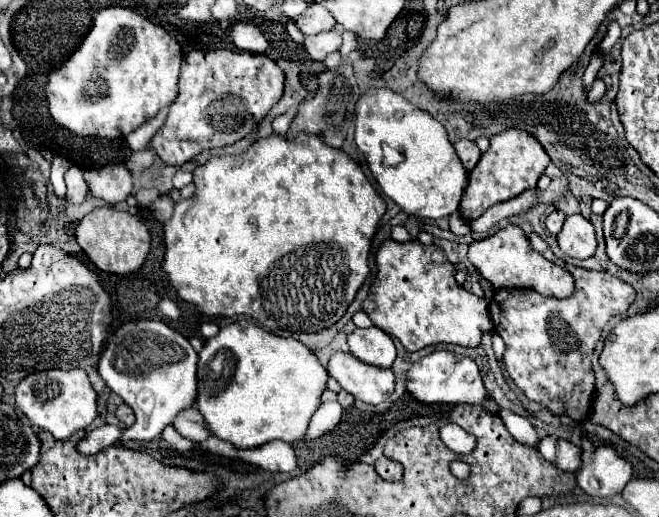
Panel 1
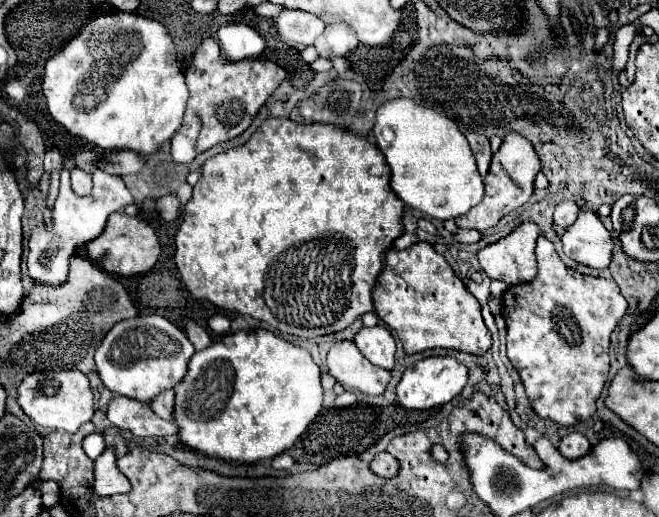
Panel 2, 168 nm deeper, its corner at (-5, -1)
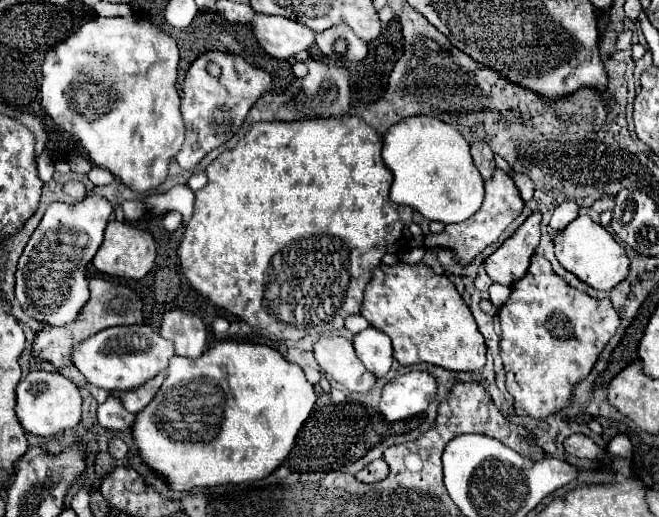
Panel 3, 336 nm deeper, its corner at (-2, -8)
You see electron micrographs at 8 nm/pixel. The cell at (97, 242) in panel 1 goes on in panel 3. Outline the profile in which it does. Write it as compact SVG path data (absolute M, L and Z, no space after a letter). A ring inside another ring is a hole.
M111 221L105 229L105 239L93 257L93 265L97 271L107 273L111 277L123 277L123 279L143 279L155 265L155 241L147 231L141 231L129 223L123 221Z

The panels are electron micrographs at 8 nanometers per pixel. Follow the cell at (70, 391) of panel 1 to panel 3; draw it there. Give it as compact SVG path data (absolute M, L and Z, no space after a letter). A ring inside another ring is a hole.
M31 371L17 385L17 409L15 411L17 411L21 427L27 433L33 433L37 437L53 437L81 423L81 393L77 385L61 373Z

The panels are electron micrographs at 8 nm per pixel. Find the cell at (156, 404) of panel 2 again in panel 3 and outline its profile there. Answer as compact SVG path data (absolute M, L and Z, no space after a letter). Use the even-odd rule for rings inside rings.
M165 373L151 379L151 383L145 383L145 387L141 387L137 391L127 391L125 395L115 395L115 397L119 397L125 403L127 411L137 413L137 411L143 411L155 399L155 393L159 391L163 381L165 381Z

